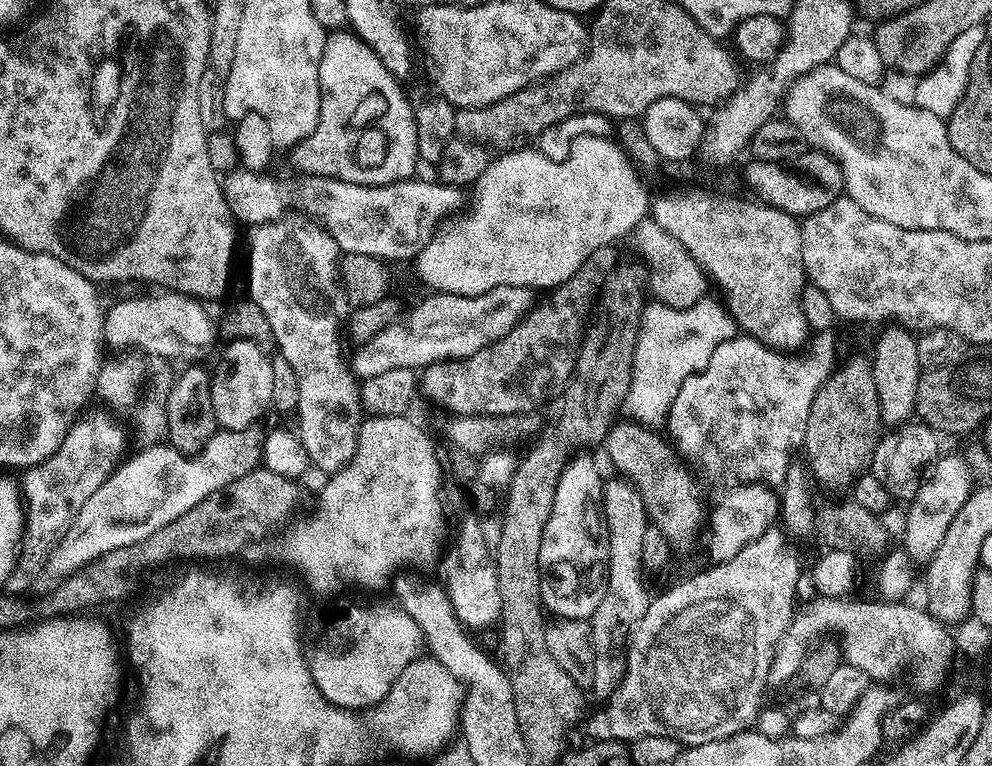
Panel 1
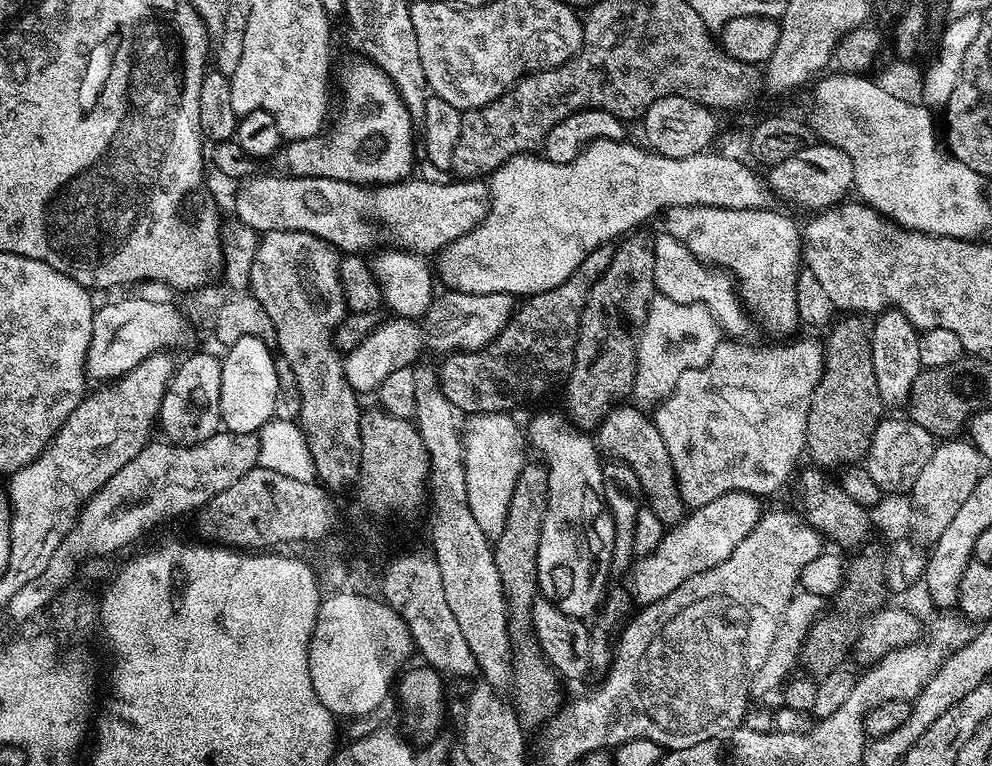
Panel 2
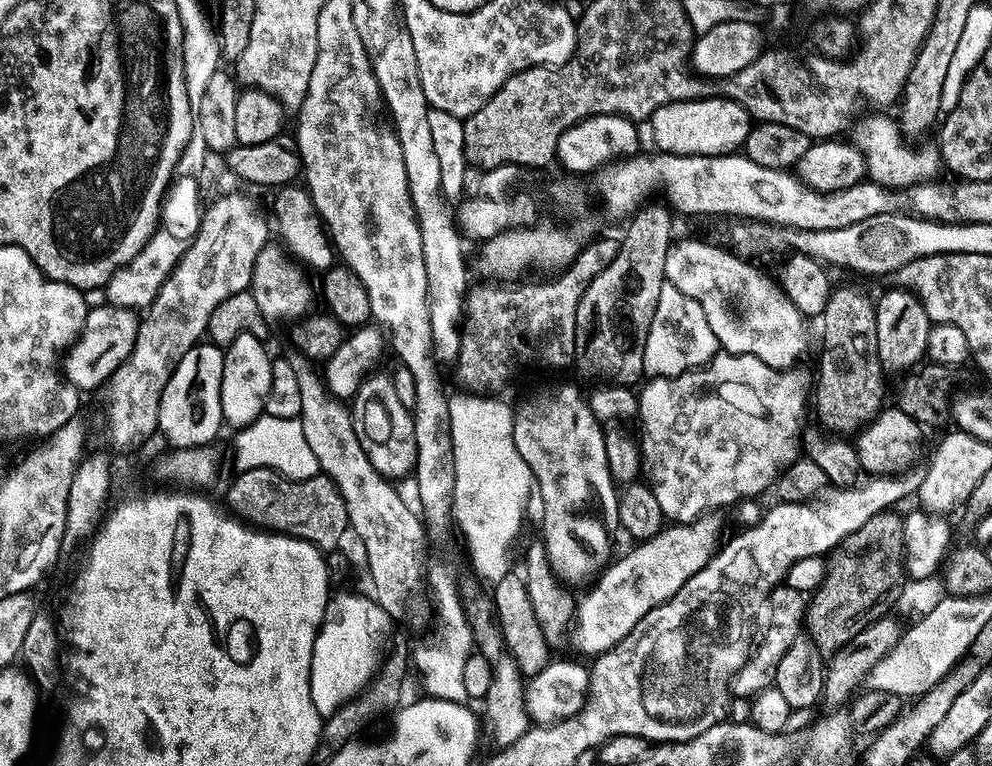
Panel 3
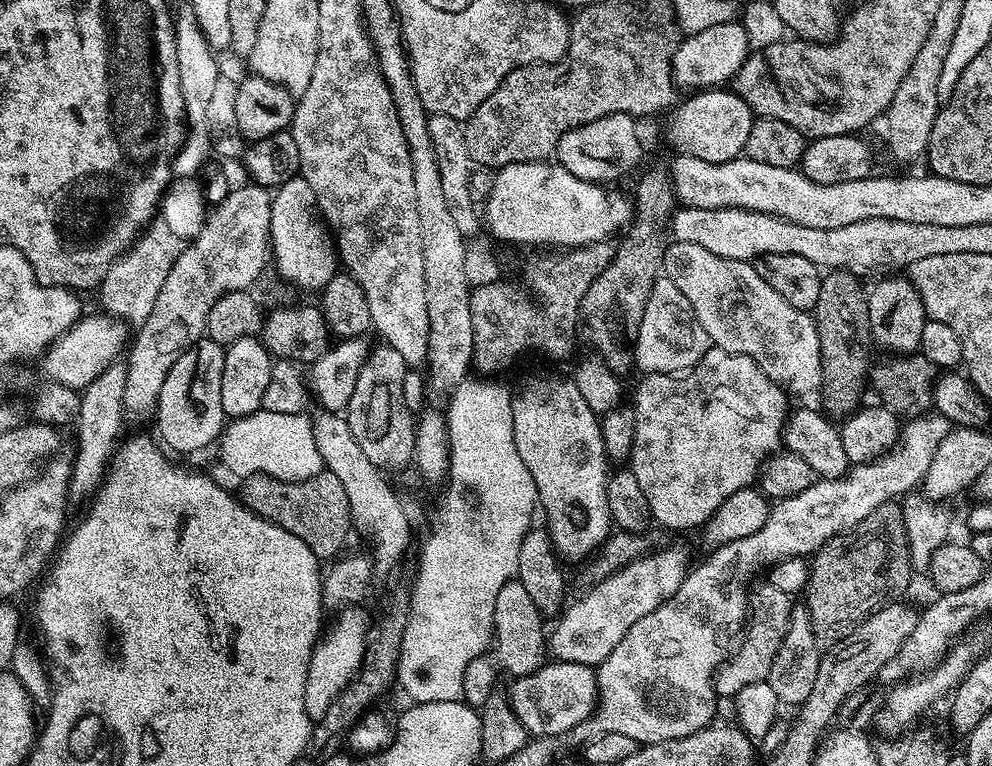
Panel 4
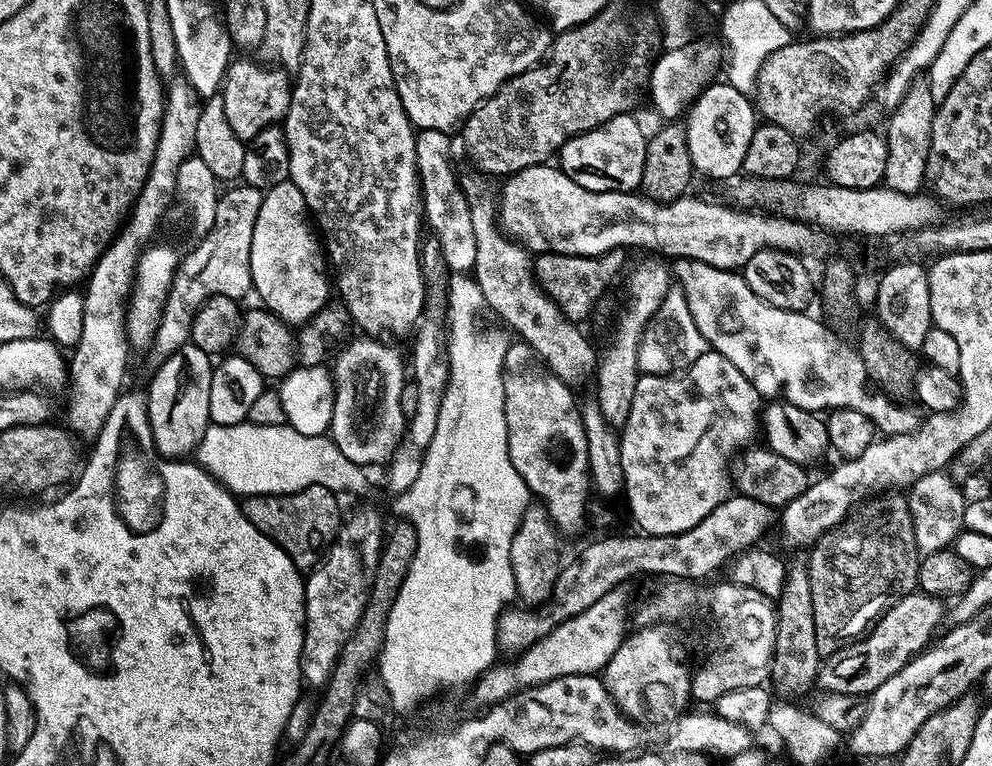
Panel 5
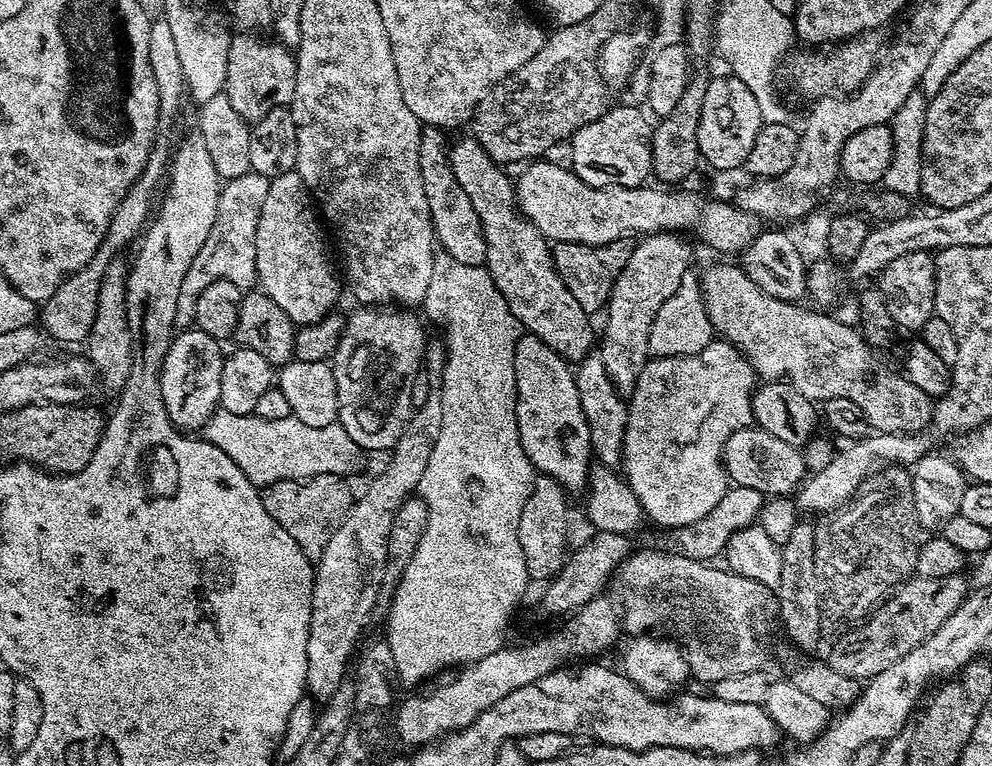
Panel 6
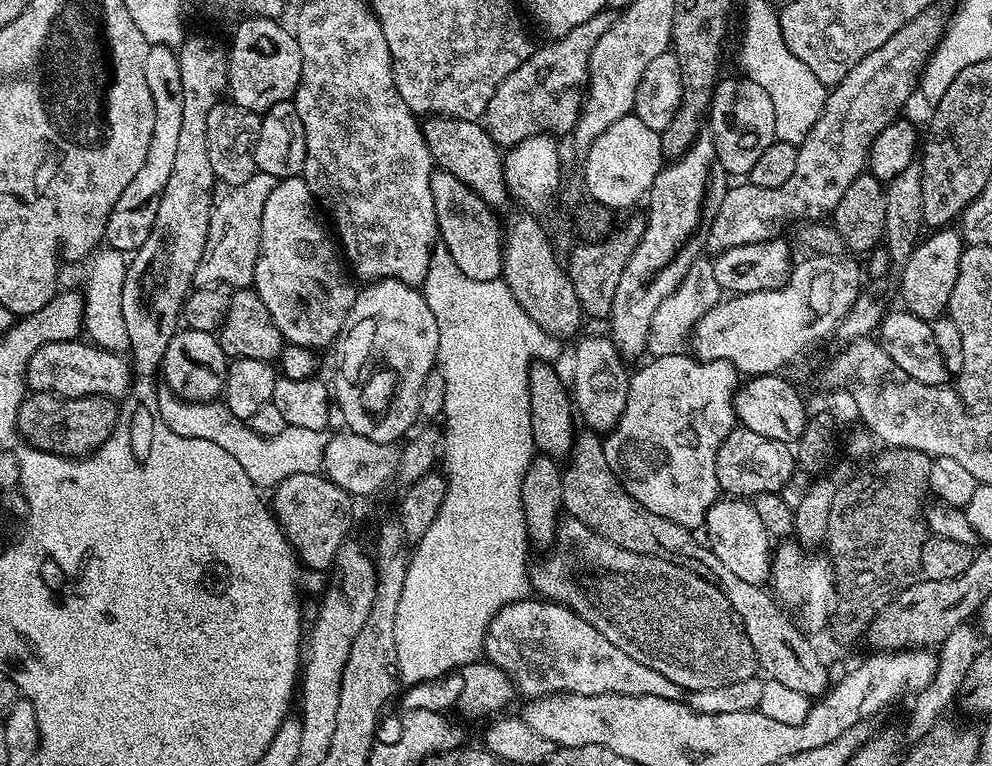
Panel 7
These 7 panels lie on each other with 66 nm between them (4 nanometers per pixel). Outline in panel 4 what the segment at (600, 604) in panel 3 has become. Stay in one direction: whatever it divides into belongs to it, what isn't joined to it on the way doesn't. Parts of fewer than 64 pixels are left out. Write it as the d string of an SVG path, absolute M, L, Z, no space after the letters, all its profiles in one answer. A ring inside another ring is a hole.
M670 546L656 553L648 552L631 561L601 582L595 583L582 600L563 611L553 634L548 638L548 648L561 663L598 666L639 618L677 592L687 575L688 552L680 546Z

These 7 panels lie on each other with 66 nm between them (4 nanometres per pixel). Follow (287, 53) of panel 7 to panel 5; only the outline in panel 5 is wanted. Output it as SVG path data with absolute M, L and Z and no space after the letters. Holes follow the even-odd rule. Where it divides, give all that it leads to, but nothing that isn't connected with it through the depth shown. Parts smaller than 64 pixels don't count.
M238 60L228 65L222 95L230 128L234 130L234 134L238 134L240 140L247 142L253 140L262 130L279 125L283 121L290 106L293 81L289 73L279 67L263 68L252 60Z

